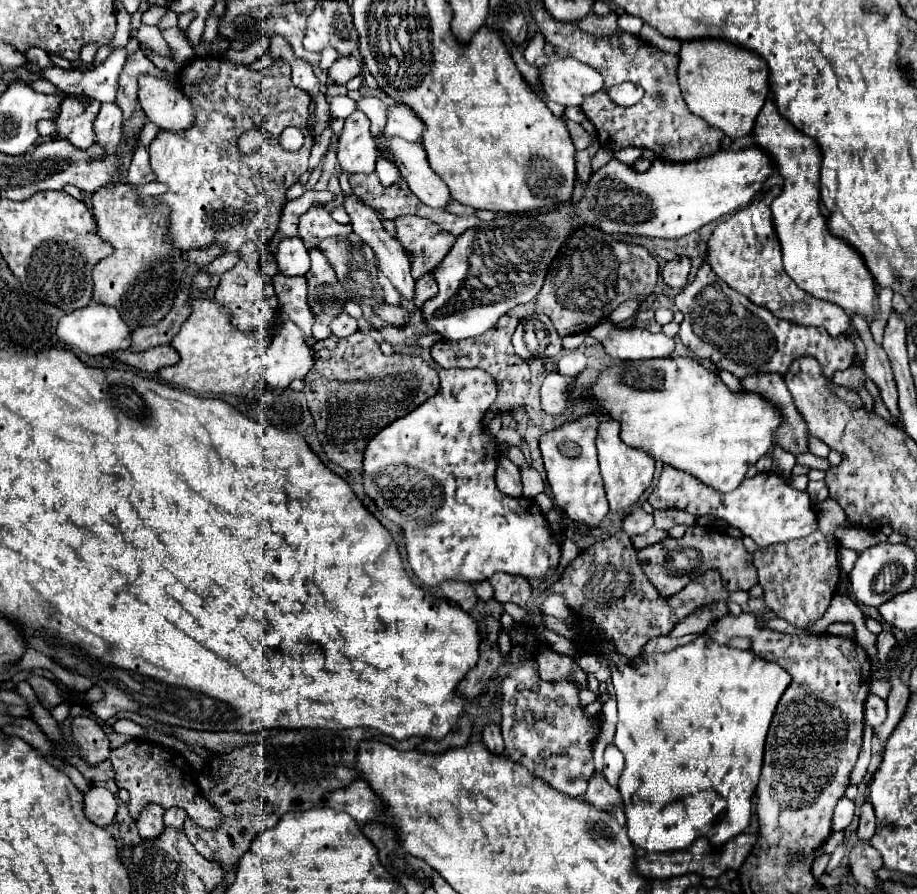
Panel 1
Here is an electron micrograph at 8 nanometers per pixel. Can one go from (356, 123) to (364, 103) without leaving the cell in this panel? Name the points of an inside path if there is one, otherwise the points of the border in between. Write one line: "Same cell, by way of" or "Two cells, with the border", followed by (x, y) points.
Two cells, with the border (357, 109), (360, 109), (360, 111), (364, 112), (364, 115), (368, 116), (368, 119), (371, 121), (370, 129), (372, 135), (376, 138)

